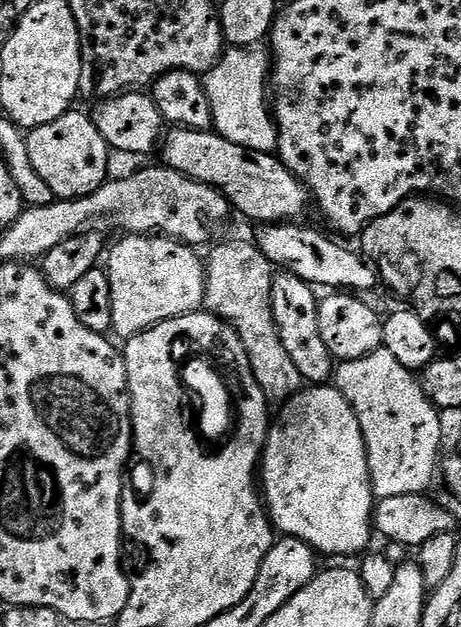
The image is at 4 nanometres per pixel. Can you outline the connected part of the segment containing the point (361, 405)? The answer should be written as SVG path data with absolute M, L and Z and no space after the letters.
M383 348L370 352L366 356L362 356L358 360L350 360L349 362L340 362L334 370L334 385L337 390L342 392L342 396L346 396L346 400L350 404L350 408L354 408L354 412L358 416L358 424L362 428L362 436L366 440L366 452L368 453L368 471L370 472L370 480L372 481L372 493L377 499L386 496L410 496L411 494L424 494L427 486L431 484L432 477L437 477L438 463L441 461L440 445L444 442L444 426L440 423L442 417L441 411L428 399L428 393L424 391L423 381L413 371L407 370L402 364L398 364L398 359L393 356L389 350Z

